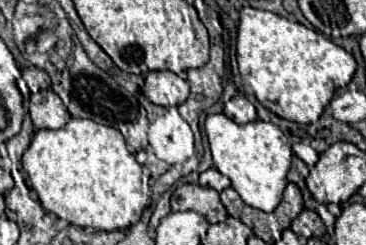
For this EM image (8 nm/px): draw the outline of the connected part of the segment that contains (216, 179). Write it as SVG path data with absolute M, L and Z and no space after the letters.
M212 167L212 169L204 171L204 173L200 173L200 185L202 187L212 187L216 191L222 191L222 189L230 187L230 179L224 177L216 167Z

